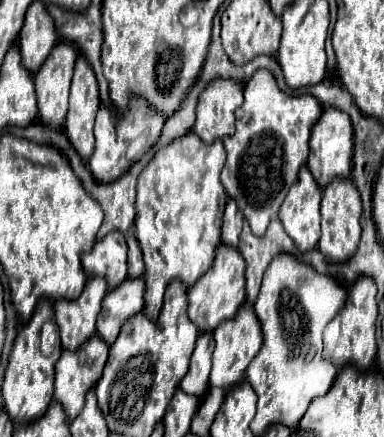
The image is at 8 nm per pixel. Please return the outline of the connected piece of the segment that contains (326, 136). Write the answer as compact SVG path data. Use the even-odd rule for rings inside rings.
M324 108L322 118L318 120L310 136L310 156L308 156L308 170L312 172L320 188L326 188L334 178L350 178L352 146L354 146L354 134L352 134L350 116L338 108L330 108L330 110Z

